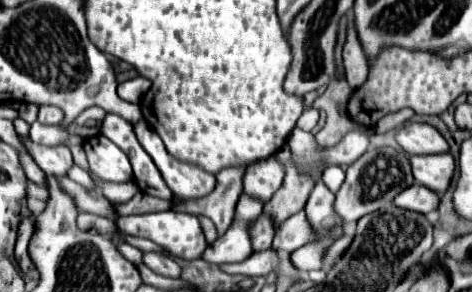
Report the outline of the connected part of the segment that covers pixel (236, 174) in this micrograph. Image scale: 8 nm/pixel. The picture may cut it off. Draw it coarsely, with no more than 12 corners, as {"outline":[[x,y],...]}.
{"outline":[[244,167],[217,173],[217,187],[175,211],[207,215],[221,237],[243,190]]}

